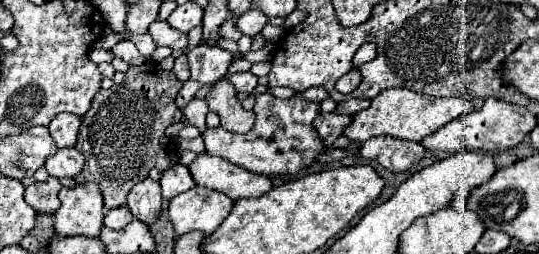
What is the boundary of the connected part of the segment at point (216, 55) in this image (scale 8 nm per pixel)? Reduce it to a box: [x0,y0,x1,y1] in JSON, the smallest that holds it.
[187,44,235,84]

